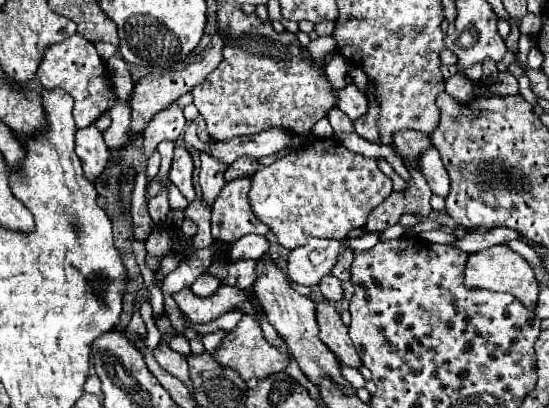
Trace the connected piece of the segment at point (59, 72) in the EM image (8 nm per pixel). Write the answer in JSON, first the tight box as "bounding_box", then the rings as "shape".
{"bounding_box":[37,34,115,128],"shape":[[[75,34],[63,42],[47,48],[45,60],[41,62],[37,76],[43,84],[43,88],[47,88],[47,90],[61,88],[63,92],[73,96],[73,100],[75,100],[73,118],[77,122],[77,128],[91,126],[115,102],[115,94],[109,88],[109,80],[107,80],[107,66],[103,64],[101,56],[95,52],[95,46],[89,40],[85,40],[81,34]]]}

